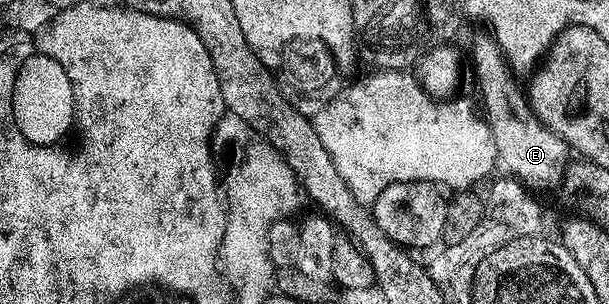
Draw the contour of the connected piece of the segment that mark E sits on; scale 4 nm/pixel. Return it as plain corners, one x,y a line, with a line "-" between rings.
490,34
484,35
481,39
483,46
475,55
475,75
479,78
479,91
483,94
482,110
487,124
491,126
491,140
495,143
498,174
519,180
535,193
558,192
569,166
568,145
556,131
545,127
531,110
528,100
519,96
519,89
515,85
516,76
505,62
505,52

